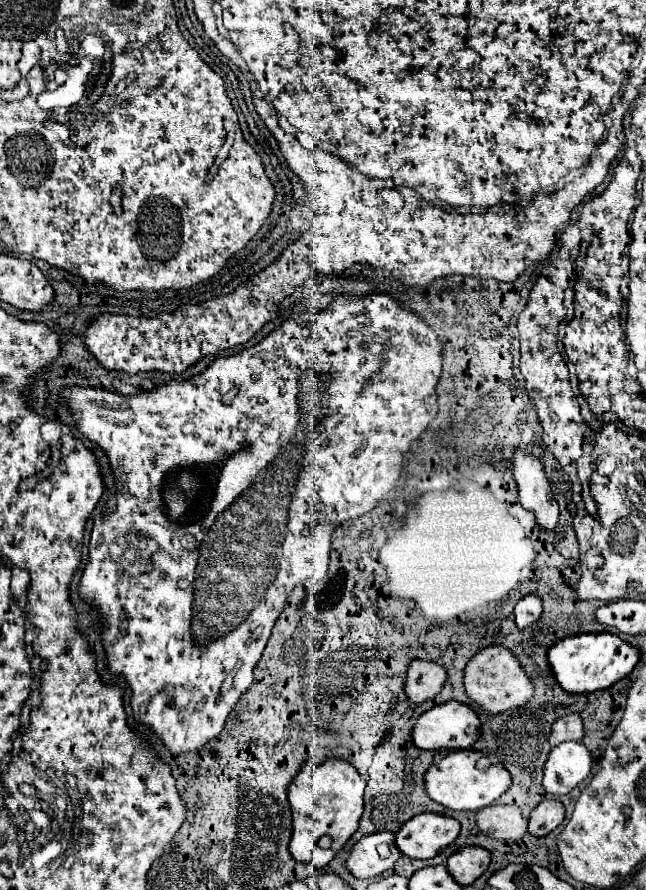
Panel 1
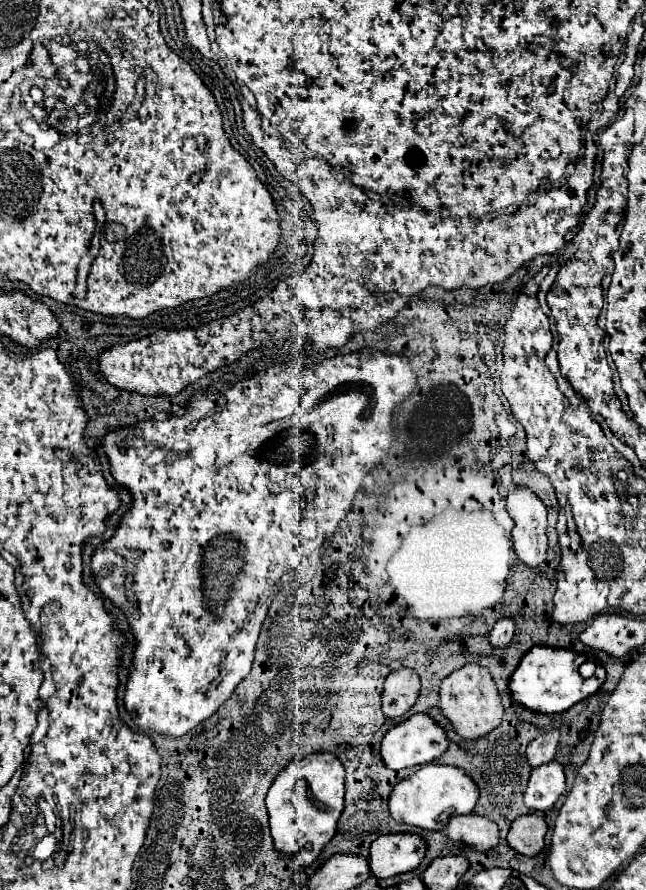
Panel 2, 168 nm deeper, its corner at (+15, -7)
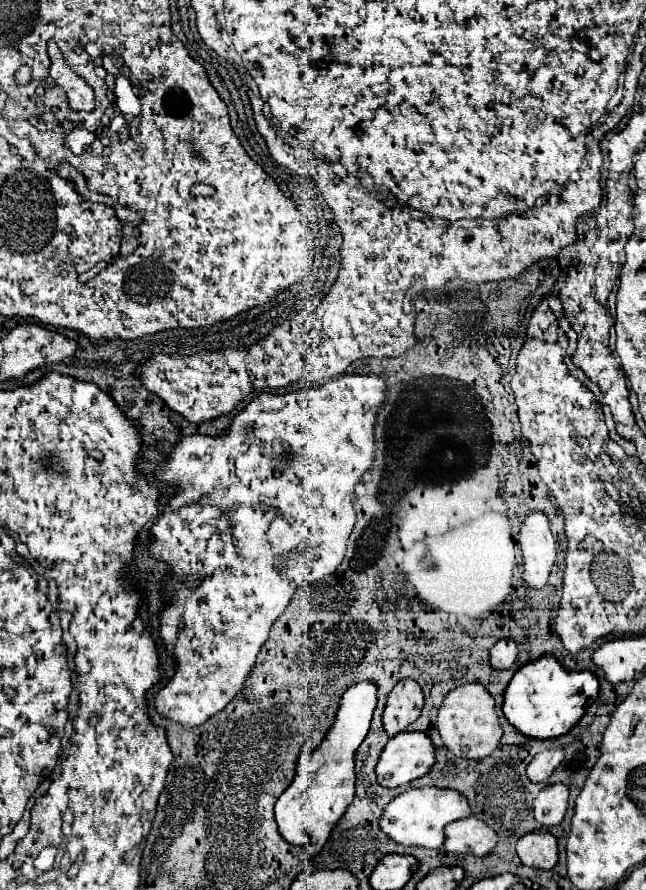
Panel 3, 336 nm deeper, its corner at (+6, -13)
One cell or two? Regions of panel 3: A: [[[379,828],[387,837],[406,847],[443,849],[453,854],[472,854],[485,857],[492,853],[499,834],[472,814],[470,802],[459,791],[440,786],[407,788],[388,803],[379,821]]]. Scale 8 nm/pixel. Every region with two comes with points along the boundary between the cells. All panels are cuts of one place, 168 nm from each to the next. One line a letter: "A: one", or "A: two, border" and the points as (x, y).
A: two, border (471, 814), (450, 822), (444, 828), (443, 848)

